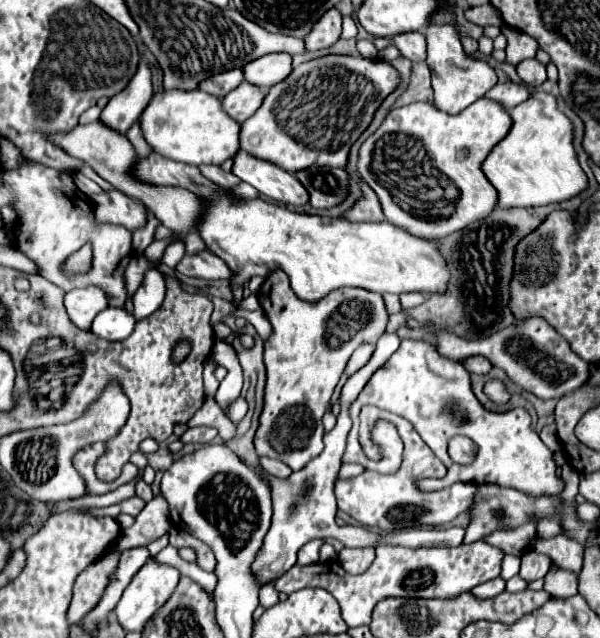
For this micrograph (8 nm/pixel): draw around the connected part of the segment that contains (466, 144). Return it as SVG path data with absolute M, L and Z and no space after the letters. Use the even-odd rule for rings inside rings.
M481 98L473 102L469 108L465 108L461 114L447 114L437 110L433 104L415 102L403 108L393 108L379 130L365 140L365 144L359 150L359 172L365 178L365 182L375 190L379 196L381 208L385 218L407 230L409 234L415 234L419 238L441 238L455 230L465 228L467 224L481 220L493 212L497 206L497 192L487 180L487 176L481 170L483 160L489 156L493 146L497 146L507 132L511 130L511 116L509 112L495 100ZM439 180L443 180L443 194L435 194L439 188Z

